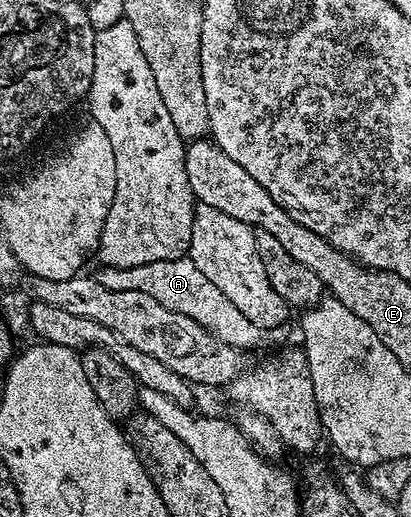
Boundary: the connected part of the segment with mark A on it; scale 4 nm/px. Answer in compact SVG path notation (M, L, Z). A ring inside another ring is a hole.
M190 257L177 258L176 260L156 260L156 264L140 264L136 268L112 268L102 266L97 271L96 277L104 288L112 288L112 292L144 292L152 296L152 300L160 300L164 308L172 308L172 312L180 312L184 316L192 316L196 324L200 324L212 336L216 336L224 344L235 346L240 352L247 352L261 342L282 342L288 332L286 326L277 326L271 330L256 328L252 320L244 317L244 312L192 264Z

